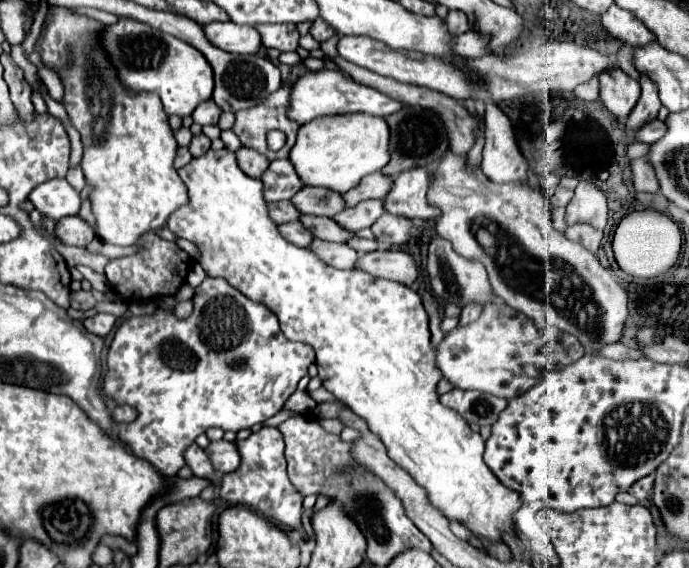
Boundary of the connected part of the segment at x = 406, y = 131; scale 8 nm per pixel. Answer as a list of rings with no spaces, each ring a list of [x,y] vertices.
[[[403,107],[401,111],[387,115],[385,121],[391,131],[391,139],[389,139],[391,161],[381,171],[387,177],[393,177],[393,175],[413,169],[413,167],[431,167],[431,163],[441,159],[445,149],[449,149],[449,139],[445,135],[443,123],[433,111],[425,111],[421,107]]]

